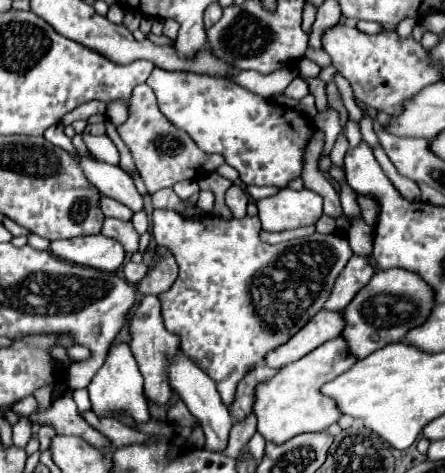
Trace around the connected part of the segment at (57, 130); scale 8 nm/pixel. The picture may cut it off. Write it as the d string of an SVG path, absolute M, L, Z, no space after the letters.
M58 123L58 125L54 125L54 127L50 127L46 133L44 133L44 137L52 143L52 145L56 145L56 147L62 147L64 151L68 151L68 153L72 153L72 143L70 143L70 139L66 137L66 133L64 133L64 125L62 123Z

